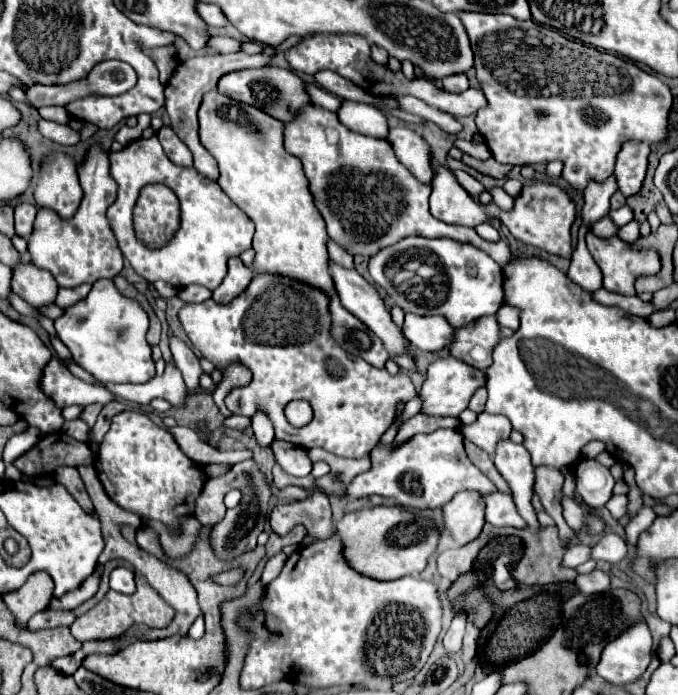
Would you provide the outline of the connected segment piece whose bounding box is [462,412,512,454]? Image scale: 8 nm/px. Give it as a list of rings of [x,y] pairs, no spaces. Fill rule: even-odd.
[[[478,414],[478,420],[470,426],[464,426],[462,434],[466,440],[474,442],[478,448],[482,448],[488,454],[494,454],[496,444],[500,440],[506,440],[510,436],[512,426],[508,424],[508,418],[504,416],[492,416],[492,414]]]

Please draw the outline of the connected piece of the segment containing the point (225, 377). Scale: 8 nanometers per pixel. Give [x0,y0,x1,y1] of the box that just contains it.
[214,362,252,418]

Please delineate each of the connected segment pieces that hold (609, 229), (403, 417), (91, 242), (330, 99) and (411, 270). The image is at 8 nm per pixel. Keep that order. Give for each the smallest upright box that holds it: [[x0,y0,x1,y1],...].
[[592,216,618,240],[396,396,420,430],[28,146,122,288],[306,84,342,112],[370,236,504,326]]

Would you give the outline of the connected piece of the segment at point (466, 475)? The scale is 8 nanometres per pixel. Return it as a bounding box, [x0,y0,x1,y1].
[347,430,496,510]

